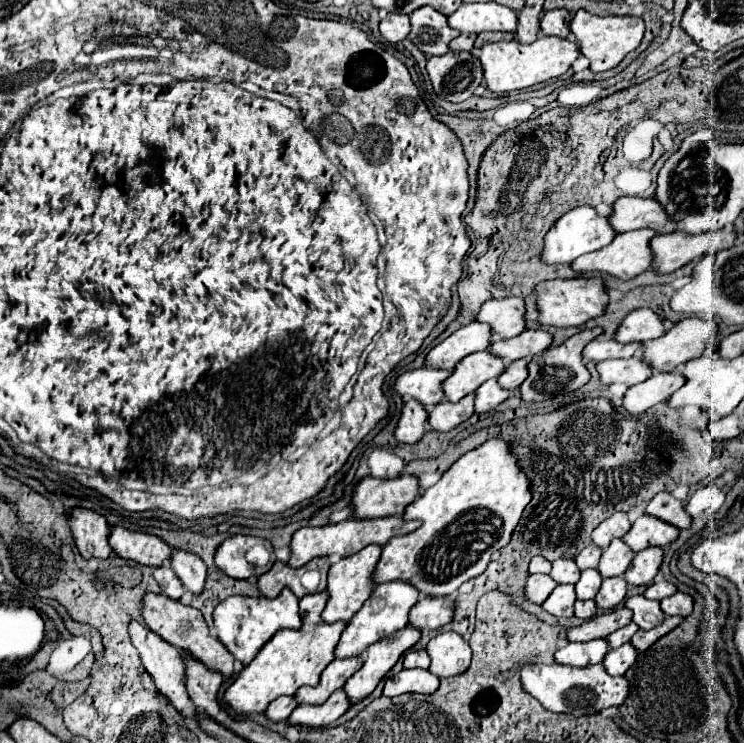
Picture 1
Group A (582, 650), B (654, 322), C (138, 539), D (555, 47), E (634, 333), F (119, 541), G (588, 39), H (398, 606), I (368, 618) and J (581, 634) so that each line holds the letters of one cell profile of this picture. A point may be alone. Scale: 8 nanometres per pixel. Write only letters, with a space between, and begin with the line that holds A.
A
B E
C F
D
G
H I
J

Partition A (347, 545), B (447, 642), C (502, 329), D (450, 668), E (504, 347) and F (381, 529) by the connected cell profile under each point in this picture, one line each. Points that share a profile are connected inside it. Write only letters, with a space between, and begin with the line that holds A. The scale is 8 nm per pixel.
A F
B D
C
E

